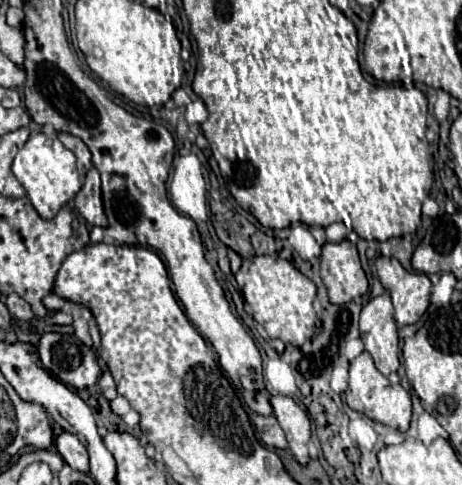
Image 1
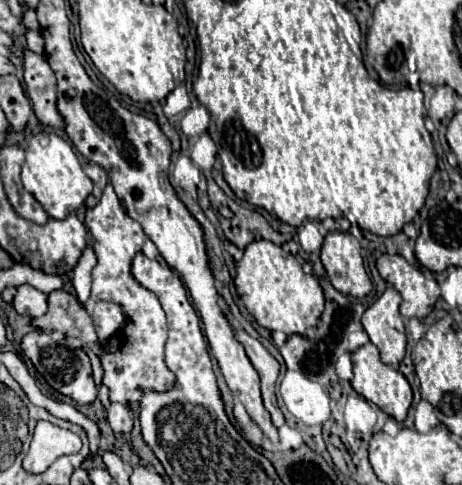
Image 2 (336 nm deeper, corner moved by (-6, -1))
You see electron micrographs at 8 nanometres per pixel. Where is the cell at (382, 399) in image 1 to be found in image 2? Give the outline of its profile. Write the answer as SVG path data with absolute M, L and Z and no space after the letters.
M372 342L360 346L358 350L352 352L352 364L354 364L354 378L352 378L352 388L364 396L366 400L374 402L382 412L386 412L388 416L396 418L398 422L402 422L408 414L408 408L412 404L412 388L408 384L408 380L404 378L404 374L399 371L399 365L396 368L386 366L380 360L380 354L376 350L376 346Z

